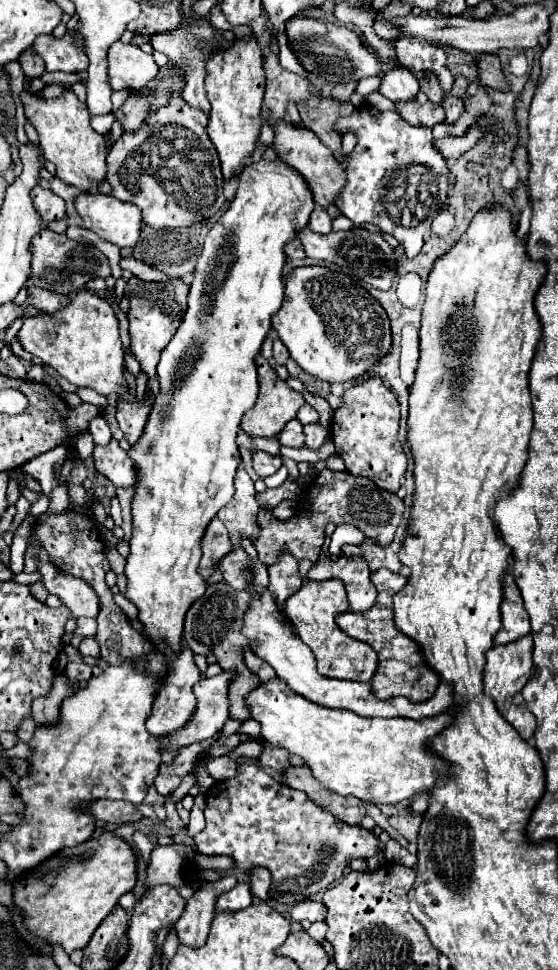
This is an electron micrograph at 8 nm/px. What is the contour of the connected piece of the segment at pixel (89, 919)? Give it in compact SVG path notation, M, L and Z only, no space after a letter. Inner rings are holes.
M106 830L98 838L90 838L78 846L56 852L30 872L24 872L24 876L18 876L12 882L12 900L14 906L22 912L22 922L30 934L38 936L50 946L64 948L66 954L72 954L74 950L86 948L94 930L100 926L106 914L118 904L118 898L126 890L132 890L134 884L136 884L136 856L132 848L124 840L116 838L112 830Z

